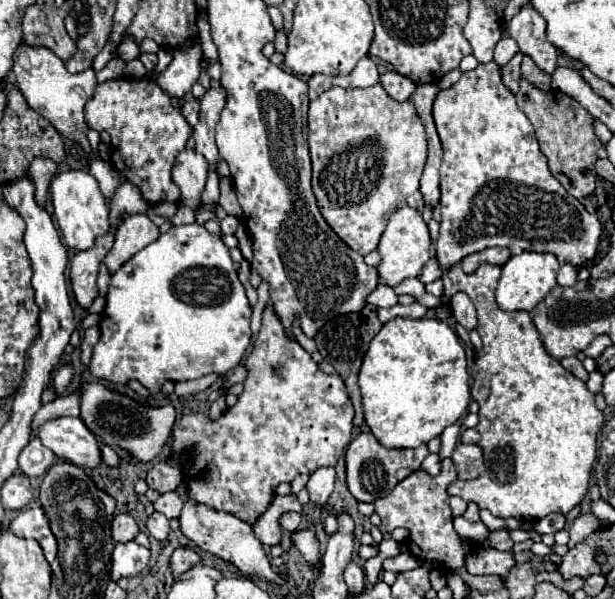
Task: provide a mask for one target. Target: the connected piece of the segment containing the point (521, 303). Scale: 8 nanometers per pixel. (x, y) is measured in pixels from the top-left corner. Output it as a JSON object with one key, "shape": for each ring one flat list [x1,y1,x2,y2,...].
{"shape":[[521,253,511,257,503,265,503,273,497,285,497,305,503,311,531,311,545,295,557,285,557,271,559,271,559,261,553,253]]}

